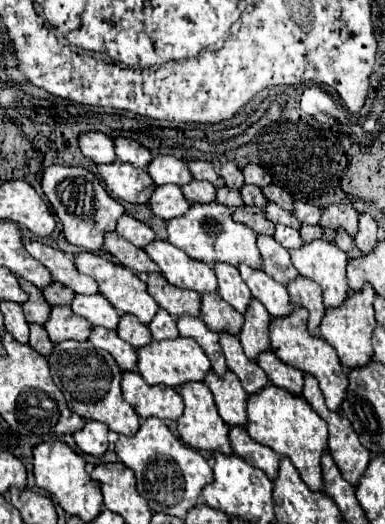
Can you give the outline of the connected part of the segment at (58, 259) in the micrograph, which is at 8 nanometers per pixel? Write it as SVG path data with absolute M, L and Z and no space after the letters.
M27 242L25 250L39 260L45 268L49 268L53 280L73 288L79 294L95 294L97 292L97 282L91 276L81 274L75 264L73 258L63 254L61 250L55 250L51 246L45 246L41 242Z

